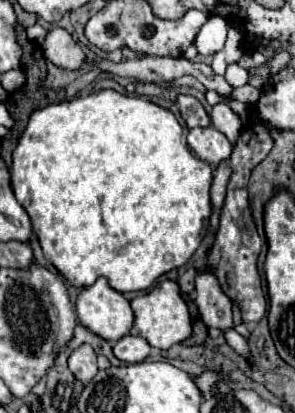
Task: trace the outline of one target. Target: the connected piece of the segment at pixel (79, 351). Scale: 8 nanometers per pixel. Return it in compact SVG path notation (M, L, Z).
M82 344L80 348L76 348L70 358L68 358L68 366L72 370L72 374L82 380L84 384L90 382L90 378L96 376L98 366L96 366L96 352L90 344Z

